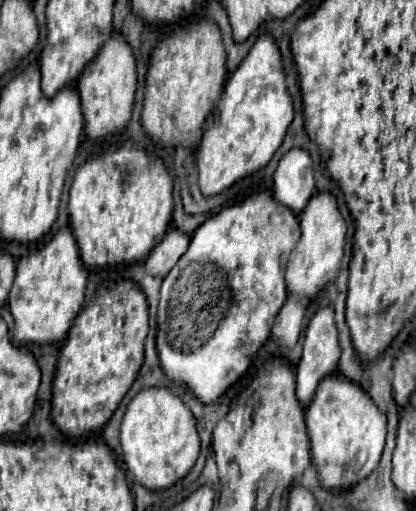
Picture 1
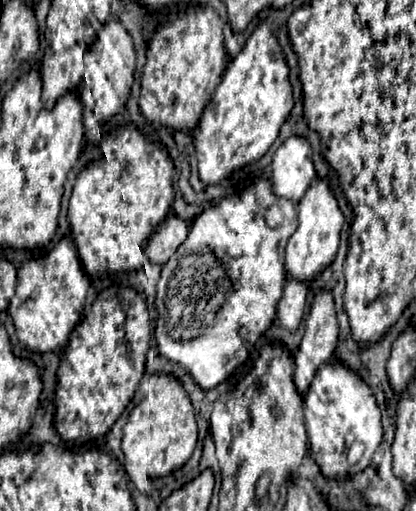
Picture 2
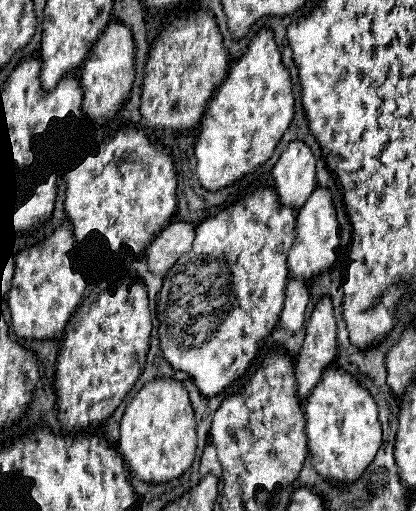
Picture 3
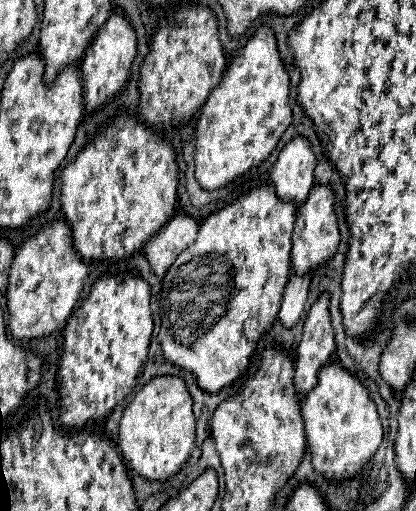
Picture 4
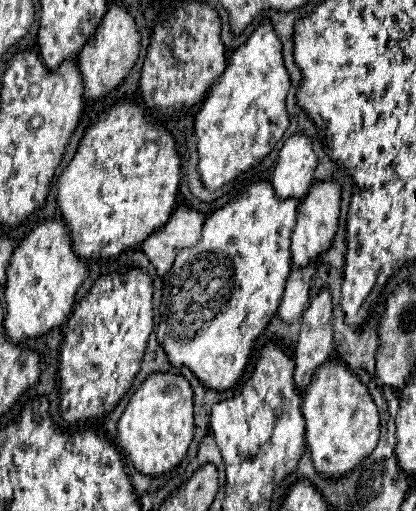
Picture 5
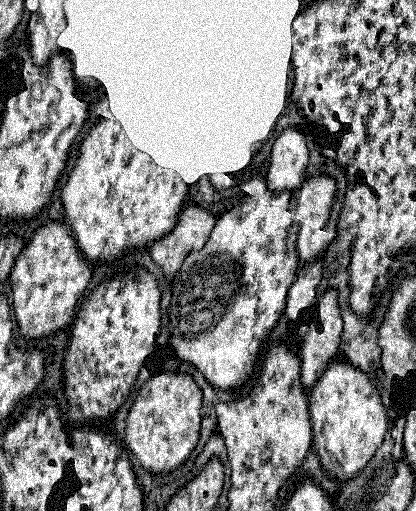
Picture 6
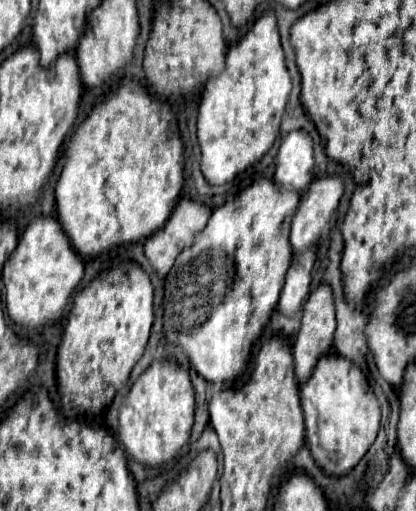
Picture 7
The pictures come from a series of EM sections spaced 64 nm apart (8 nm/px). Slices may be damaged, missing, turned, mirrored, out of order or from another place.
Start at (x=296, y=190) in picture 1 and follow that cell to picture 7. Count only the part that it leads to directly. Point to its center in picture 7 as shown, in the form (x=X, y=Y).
(x=294, y=162)

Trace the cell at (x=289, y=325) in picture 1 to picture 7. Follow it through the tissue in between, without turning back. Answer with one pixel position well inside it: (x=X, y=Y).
(x=297, y=280)

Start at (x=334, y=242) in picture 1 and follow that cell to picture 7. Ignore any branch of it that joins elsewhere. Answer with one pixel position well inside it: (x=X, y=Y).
(x=316, y=210)

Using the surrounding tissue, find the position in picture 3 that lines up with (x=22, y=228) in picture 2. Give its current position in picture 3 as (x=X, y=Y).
(x=20, y=218)

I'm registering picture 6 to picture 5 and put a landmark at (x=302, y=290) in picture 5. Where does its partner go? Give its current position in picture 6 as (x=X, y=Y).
(x=309, y=294)

